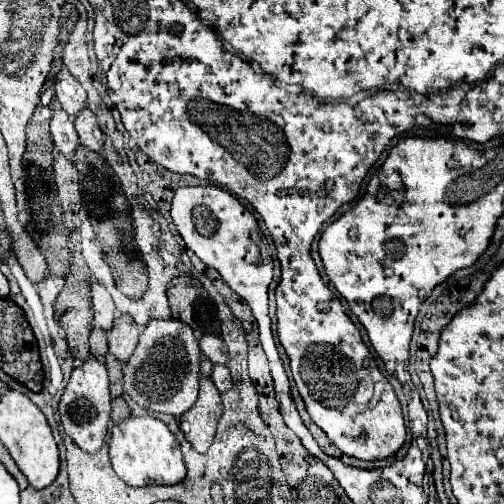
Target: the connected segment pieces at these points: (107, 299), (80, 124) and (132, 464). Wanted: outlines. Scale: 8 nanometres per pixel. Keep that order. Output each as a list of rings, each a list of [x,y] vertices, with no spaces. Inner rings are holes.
[[[89,278],[91,286],[91,302],[93,302],[93,312],[95,312],[95,324],[103,328],[105,332],[111,330],[113,320],[115,320],[115,304],[111,294],[103,284],[99,284],[95,278]]]
[[[83,108],[77,116],[75,116],[75,130],[79,134],[79,142],[93,150],[93,152],[99,152],[101,146],[103,146],[103,132],[97,124],[97,118],[95,114],[89,110],[89,108]]]
[[[129,416],[111,428],[109,456],[115,474],[131,486],[147,484],[179,484],[185,476],[185,462],[179,442],[169,428],[155,416]]]

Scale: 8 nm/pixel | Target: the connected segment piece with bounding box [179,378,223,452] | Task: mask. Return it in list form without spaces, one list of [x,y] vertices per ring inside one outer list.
[[[201,378],[199,384],[201,384],[199,398],[179,418],[179,428],[185,434],[187,442],[197,452],[205,452],[215,438],[215,430],[217,430],[217,422],[219,422],[219,414],[223,412],[223,406],[221,406],[221,394],[211,382],[211,378]]]

